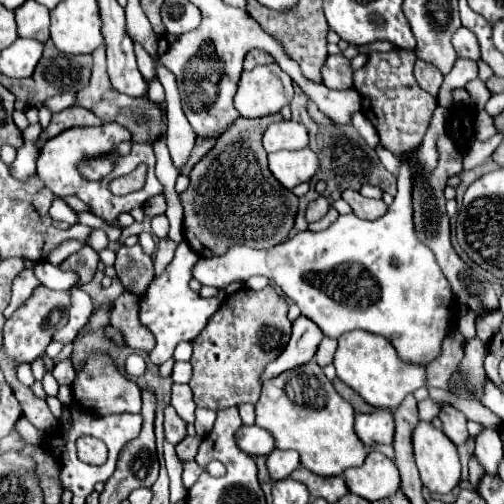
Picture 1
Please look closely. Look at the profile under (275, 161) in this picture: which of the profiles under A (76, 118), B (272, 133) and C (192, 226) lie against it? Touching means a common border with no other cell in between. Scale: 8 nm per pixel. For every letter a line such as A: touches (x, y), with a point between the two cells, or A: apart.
A: apart
B: touches (288, 149)
C: touches (273, 175)

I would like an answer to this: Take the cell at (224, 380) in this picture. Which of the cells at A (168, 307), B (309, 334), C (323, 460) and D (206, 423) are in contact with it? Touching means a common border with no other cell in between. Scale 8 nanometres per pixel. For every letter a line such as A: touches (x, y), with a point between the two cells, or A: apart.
A: touches (208, 319)
B: touches (278, 355)
C: touches (259, 394)
D: touches (207, 408)

